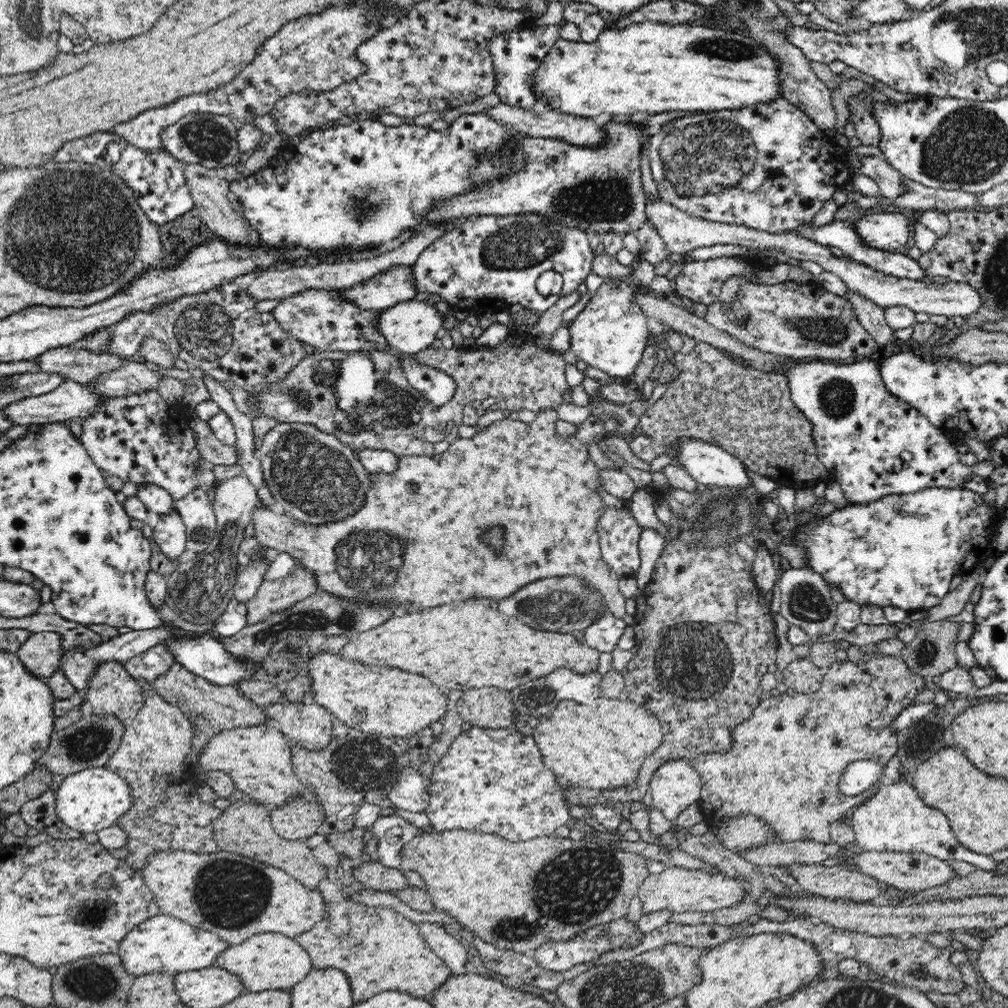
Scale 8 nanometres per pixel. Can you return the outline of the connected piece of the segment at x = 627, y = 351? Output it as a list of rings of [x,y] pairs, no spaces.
[[[607,278],[579,315],[566,326],[571,336],[570,347],[578,359],[623,381],[632,379],[651,337],[647,316],[634,303],[632,294],[628,282],[616,283]]]

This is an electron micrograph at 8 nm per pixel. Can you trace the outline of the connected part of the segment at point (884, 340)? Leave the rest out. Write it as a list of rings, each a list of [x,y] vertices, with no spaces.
[[[856,293],[849,294],[849,301],[861,325],[872,335],[878,348],[884,350],[888,344],[899,344],[893,328],[884,318],[884,308]]]

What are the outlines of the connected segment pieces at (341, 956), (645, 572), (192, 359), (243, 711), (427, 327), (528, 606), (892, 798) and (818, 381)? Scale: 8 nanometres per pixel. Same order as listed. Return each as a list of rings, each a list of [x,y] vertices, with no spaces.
[[[318,884],[315,892],[320,892],[320,895],[326,896],[326,900],[330,900],[330,902],[324,901],[326,914],[310,930],[299,934],[294,940],[306,949],[314,969],[332,967],[346,975],[354,1003],[368,1000],[386,991],[410,993],[410,996],[419,999],[426,998],[453,975],[446,963],[429,947],[419,931],[418,923],[412,922],[393,908],[366,906],[356,902],[352,896],[362,892],[362,884]]]
[[[640,528],[640,540],[638,540],[640,566],[634,576],[640,586],[644,588],[654,574],[655,564],[667,543],[667,539],[655,528]]]
[[[230,281],[220,286],[214,286],[206,292],[198,294],[184,294],[170,302],[162,302],[152,310],[134,310],[122,316],[116,324],[111,325],[113,341],[109,346],[110,354],[126,357],[138,357],[138,352],[145,338],[152,337],[163,342],[173,352],[173,355],[184,360],[191,368],[201,368],[216,380],[232,380],[246,390],[260,390],[268,382],[276,382],[286,376],[304,356],[303,343],[286,332],[275,319],[273,311],[259,312],[256,310],[256,300],[246,287]]]
[[[180,663],[172,664],[165,674],[154,680],[151,686],[164,701],[176,705],[190,717],[191,721],[194,721],[197,727],[195,734],[202,734],[202,744],[196,744],[196,740],[192,744],[192,748],[196,752],[200,752],[204,746],[208,746],[208,740],[216,733],[266,722],[265,710],[240,695],[237,687],[213,686],[208,680],[192,675]]]
[[[406,301],[395,304],[390,308],[376,311],[378,316],[372,320],[372,325],[384,335],[386,345],[392,348],[394,353],[414,355],[416,352],[431,346],[437,333],[442,328],[442,315],[434,305],[428,305],[425,301]]]
[[[556,576],[537,580],[523,586],[507,599],[499,600],[498,607],[506,616],[518,618],[526,626],[561,634],[582,632],[608,612],[608,602],[603,594],[591,582],[579,576]]]
[[[910,780],[887,782],[878,786],[874,795],[856,807],[850,825],[856,837],[855,844],[858,850],[922,852],[944,861],[962,860],[980,865],[984,871],[997,866],[997,862],[991,856],[982,856],[964,848],[954,836],[946,815],[927,805],[919,797]]]
[[[868,358],[855,362],[809,360],[794,363],[785,372],[791,400],[813,424],[818,458],[840,482],[849,503],[866,504],[888,494],[910,494],[924,488],[962,487],[972,476],[990,477],[996,468],[991,460],[980,460],[972,466],[962,464],[951,436],[934,426],[911,404],[890,393],[882,382],[878,366]]]

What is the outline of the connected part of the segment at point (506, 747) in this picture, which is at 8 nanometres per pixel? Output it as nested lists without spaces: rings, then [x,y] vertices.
[[[473,725],[455,739],[450,751],[433,768],[429,807],[425,813],[430,818],[433,830],[438,832],[452,829],[493,832],[512,842],[552,835],[556,828],[572,819],[562,789],[554,781],[554,776],[543,764],[542,754],[532,736],[524,736],[516,730],[510,730],[510,727],[488,729]]]

